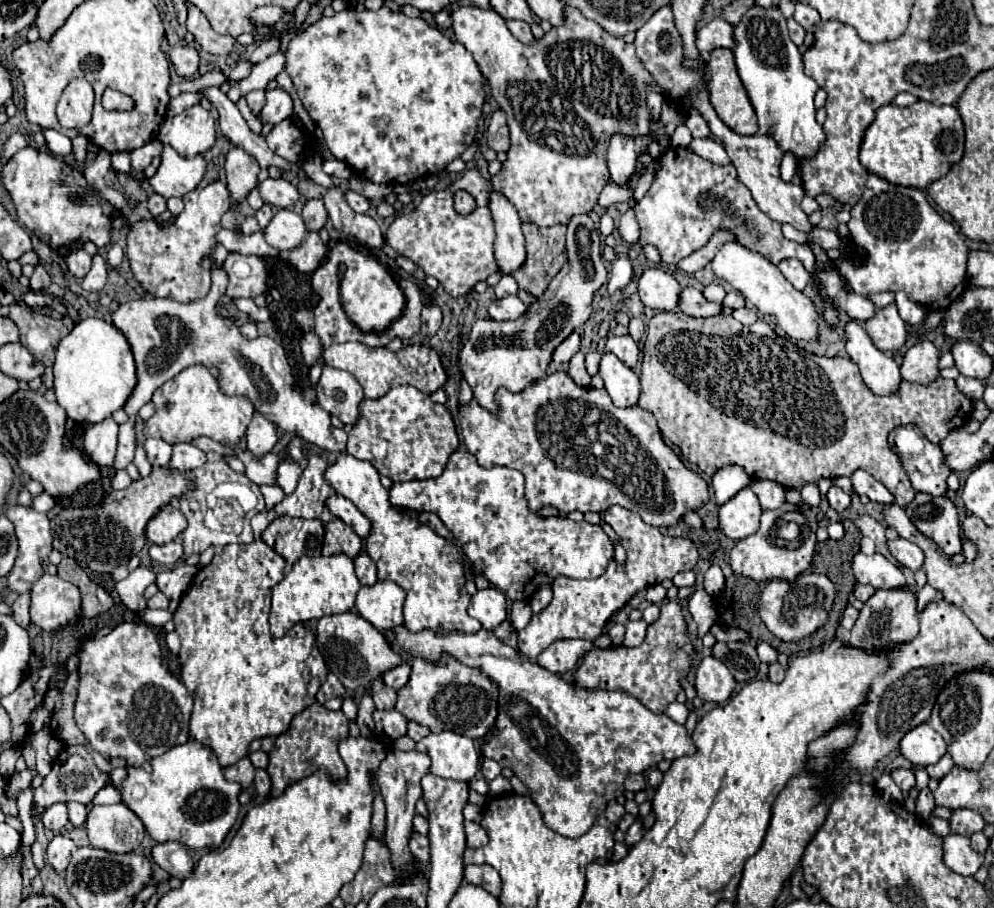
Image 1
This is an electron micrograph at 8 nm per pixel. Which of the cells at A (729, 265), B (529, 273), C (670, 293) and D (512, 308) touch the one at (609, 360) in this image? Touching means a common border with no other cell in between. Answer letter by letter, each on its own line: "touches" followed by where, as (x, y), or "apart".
A: apart
B: apart
C: apart
D: apart

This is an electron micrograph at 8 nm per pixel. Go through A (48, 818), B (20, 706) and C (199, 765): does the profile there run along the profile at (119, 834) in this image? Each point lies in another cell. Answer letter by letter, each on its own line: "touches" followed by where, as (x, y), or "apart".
A: apart
B: apart
C: touches (134, 813)

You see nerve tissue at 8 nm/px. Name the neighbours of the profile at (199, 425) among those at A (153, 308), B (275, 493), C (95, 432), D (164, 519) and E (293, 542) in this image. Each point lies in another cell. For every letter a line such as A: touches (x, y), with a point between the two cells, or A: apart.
A: touches (178, 373)
B: apart
C: apart
D: apart
E: apart

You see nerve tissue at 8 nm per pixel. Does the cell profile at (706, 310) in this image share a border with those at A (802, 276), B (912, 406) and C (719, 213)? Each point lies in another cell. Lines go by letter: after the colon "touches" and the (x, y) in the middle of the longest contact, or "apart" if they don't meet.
A: apart
B: touches (697, 316)
C: apart

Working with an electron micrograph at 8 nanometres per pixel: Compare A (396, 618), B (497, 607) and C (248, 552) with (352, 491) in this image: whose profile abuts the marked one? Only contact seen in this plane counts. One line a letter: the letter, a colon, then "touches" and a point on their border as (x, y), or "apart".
A: touches (403, 595)
B: touches (471, 615)
C: apart

